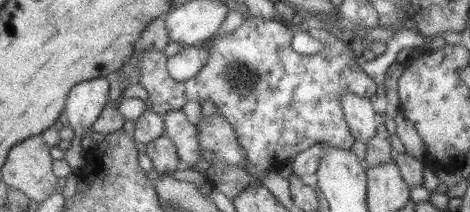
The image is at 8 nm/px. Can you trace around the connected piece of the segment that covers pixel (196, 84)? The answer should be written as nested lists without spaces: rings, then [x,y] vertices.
[[[258,17],[254,20],[246,20],[241,28],[216,38],[207,47],[208,57],[206,63],[185,82],[170,80],[167,70],[164,68],[163,52],[154,50],[140,50],[138,53],[138,84],[147,92],[146,104],[151,105],[151,110],[157,114],[164,114],[170,109],[181,109],[187,101],[204,103],[210,101],[234,130],[238,146],[246,154],[245,171],[258,183],[260,174],[268,169],[278,168],[287,160],[292,160],[297,153],[304,151],[311,145],[330,143],[334,147],[351,149],[355,139],[350,134],[342,107],[340,96],[346,92],[369,98],[376,91],[376,84],[368,77],[358,65],[352,49],[335,37],[329,37],[329,47],[312,55],[296,53],[291,48],[293,30],[289,24],[279,23]]]

